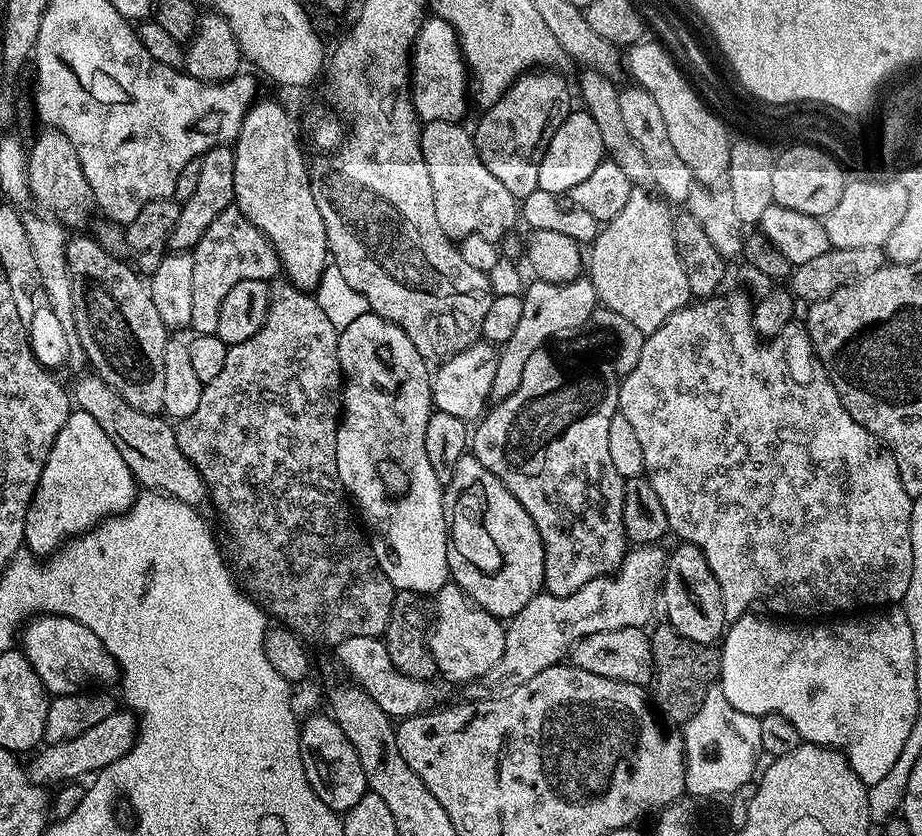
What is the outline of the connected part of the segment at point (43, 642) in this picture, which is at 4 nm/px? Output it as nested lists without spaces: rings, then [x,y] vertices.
[[[37,615],[23,625],[22,640],[23,636],[22,651],[30,666],[34,666],[38,678],[42,678],[42,686],[52,696],[69,696],[93,686],[115,685],[119,681],[120,668],[116,659],[106,650],[106,646],[102,646],[94,630],[82,626],[82,622],[74,622],[74,618]]]

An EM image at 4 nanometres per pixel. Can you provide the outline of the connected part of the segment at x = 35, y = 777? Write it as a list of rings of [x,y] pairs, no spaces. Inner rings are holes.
[[[131,711],[111,712],[109,716],[102,718],[102,722],[90,726],[90,730],[82,730],[82,734],[78,734],[74,738],[59,740],[56,744],[41,747],[31,757],[31,759],[33,758],[32,765],[29,763],[26,771],[32,777],[32,783],[41,786],[49,786],[48,784],[56,786],[61,782],[79,781],[84,778],[80,776],[86,775],[87,772],[95,774],[101,772],[106,766],[118,762],[118,758],[122,758],[122,754],[126,754],[132,749],[137,731],[138,720]]]

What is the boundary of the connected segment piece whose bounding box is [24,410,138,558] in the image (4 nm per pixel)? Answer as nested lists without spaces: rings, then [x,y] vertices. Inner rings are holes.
[[[69,411],[66,426],[58,430],[54,446],[46,458],[42,478],[26,510],[24,544],[37,558],[47,558],[69,540],[91,532],[109,516],[127,512],[138,495],[136,477],[118,454],[118,446],[110,442],[106,430],[98,426],[91,414]]]

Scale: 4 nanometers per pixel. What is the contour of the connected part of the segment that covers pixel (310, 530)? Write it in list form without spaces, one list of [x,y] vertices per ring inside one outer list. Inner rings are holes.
[[[277,278],[271,281],[268,289],[268,313],[266,322],[260,327],[258,334],[254,334],[254,338],[246,338],[246,342],[238,342],[229,347],[226,366],[222,366],[221,372],[214,377],[214,382],[205,384],[202,399],[194,409],[194,414],[190,414],[190,418],[181,420],[175,425],[178,446],[182,454],[186,454],[186,458],[204,479],[207,499],[210,504],[212,500],[213,506],[220,511],[220,516],[224,519],[229,534],[232,535],[232,548],[236,551],[235,567],[238,572],[240,567],[239,575],[242,577],[243,587],[269,617],[277,616],[280,619],[277,621],[283,627],[291,628],[305,641],[317,640],[320,644],[332,644],[331,646],[346,642],[346,638],[383,637],[386,626],[390,622],[390,610],[397,594],[397,589],[393,588],[390,578],[386,578],[382,566],[378,566],[378,558],[374,554],[369,537],[358,523],[350,507],[349,497],[338,478],[336,435],[340,429],[341,419],[340,332],[334,326],[334,322],[326,318],[326,313],[322,310],[322,306],[318,306],[315,295],[309,294],[305,289],[297,288],[287,279]]]

